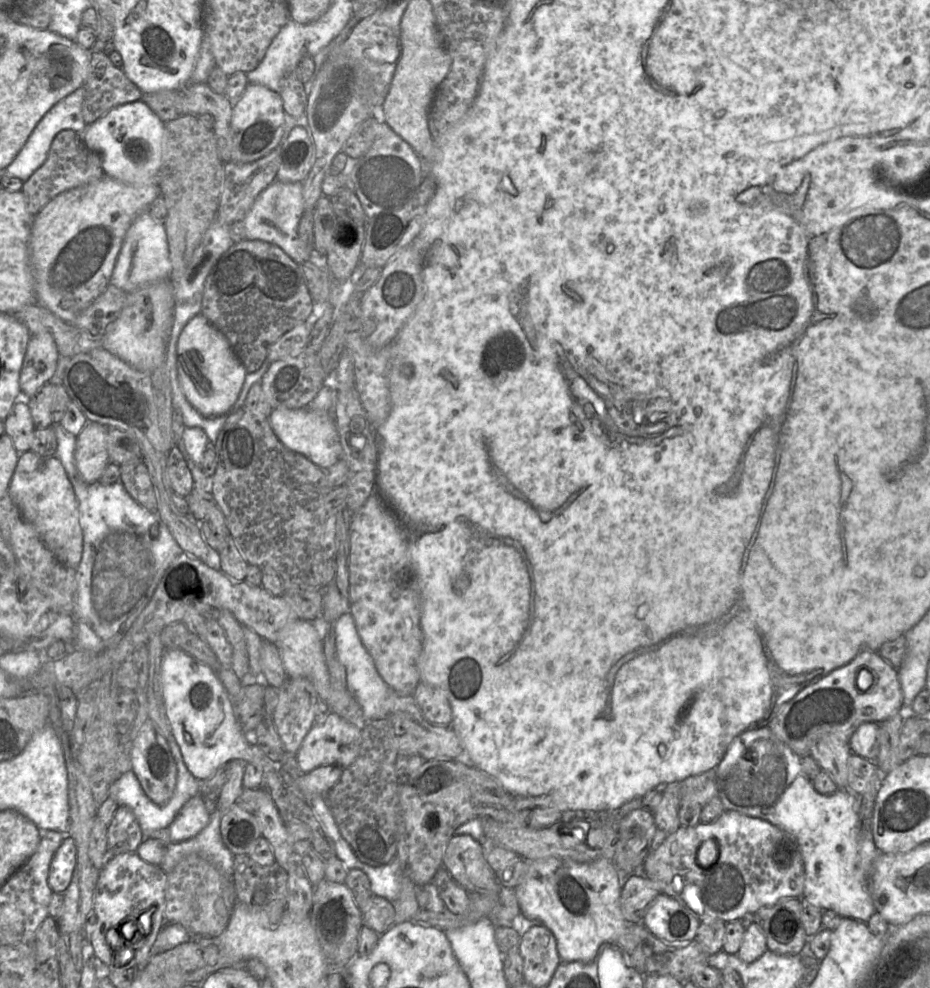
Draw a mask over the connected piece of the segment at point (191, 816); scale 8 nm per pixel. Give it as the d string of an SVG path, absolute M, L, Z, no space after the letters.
M199 795L190 798L178 811L168 827L171 842L182 842L195 837L209 823L210 813Z

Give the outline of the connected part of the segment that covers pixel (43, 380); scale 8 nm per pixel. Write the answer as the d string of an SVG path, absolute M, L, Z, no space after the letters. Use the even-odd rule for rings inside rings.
M48 333L31 335L20 370L21 396L33 397L52 379L59 357L53 338Z

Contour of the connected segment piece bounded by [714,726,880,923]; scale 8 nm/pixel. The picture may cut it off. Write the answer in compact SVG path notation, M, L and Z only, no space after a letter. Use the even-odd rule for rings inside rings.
M768 726L746 730L739 734L730 743L722 760L714 769L717 792L723 803L724 811L737 811L743 815L762 819L792 835L796 839L800 848L805 868L804 892L801 899L807 900L809 903L822 910L833 910L843 918L851 918L867 923L870 917L876 912L869 891L869 877L872 872L873 862L878 854L880 854L873 840L873 835L871 832L871 820L870 822L864 822L861 820L861 798L858 798L849 789L838 789L831 795L822 795L818 793L813 787L812 780L810 780L802 771L800 758L801 757L794 753L785 743L777 739Z

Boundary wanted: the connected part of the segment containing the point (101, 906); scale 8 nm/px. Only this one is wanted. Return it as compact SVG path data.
M120 853L100 870L93 900L93 911L87 923L87 942L93 948L93 955L107 967L114 967L113 947L131 942L134 957L121 969L146 966L151 956L151 948L161 929L143 936L139 930L139 917L149 912L151 907L165 910L165 888L167 873L160 866L143 861L136 853Z

